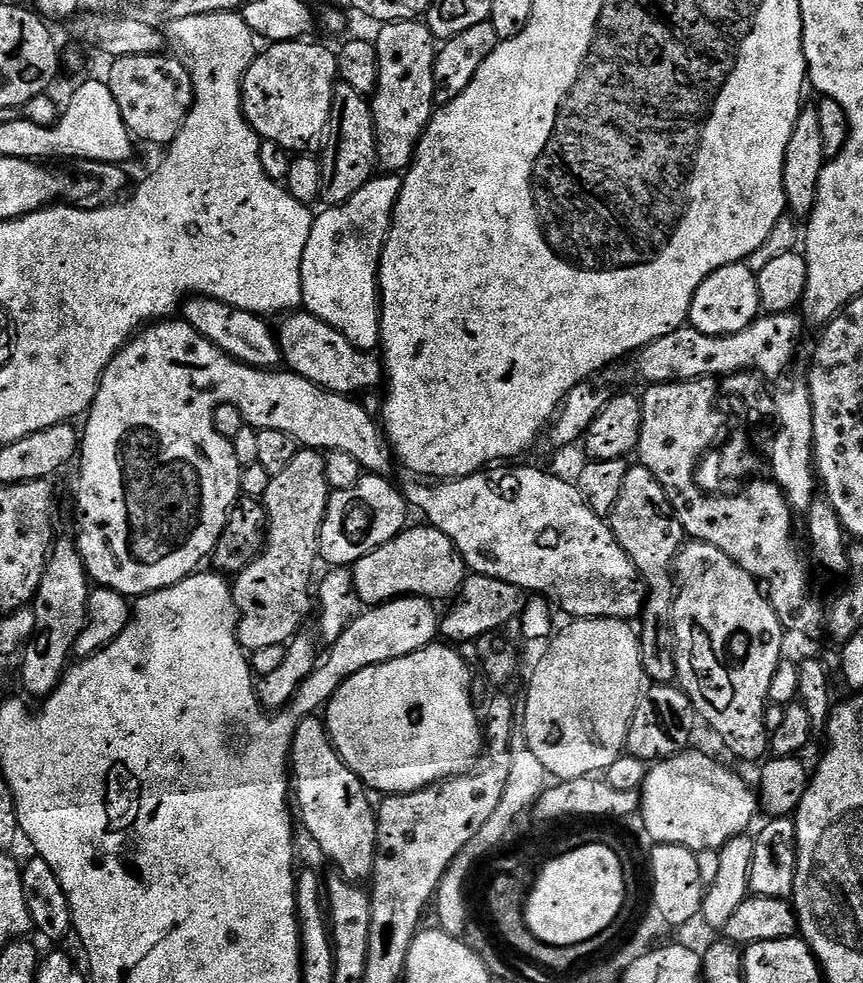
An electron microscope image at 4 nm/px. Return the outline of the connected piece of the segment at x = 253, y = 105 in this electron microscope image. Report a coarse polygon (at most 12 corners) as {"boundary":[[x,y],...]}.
{"boundary":[[268,44],[240,84],[249,126],[293,154],[321,147],[336,52]]}

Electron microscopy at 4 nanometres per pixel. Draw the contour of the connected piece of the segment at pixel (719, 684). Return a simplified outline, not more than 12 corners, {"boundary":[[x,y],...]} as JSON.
{"boundary":[[685,543],[670,632],[679,687],[746,762],[784,623],[718,546]]}

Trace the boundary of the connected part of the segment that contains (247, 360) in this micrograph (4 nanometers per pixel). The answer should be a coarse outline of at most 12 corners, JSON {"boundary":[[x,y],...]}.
{"boundary":[[209,296],[182,319],[241,364],[281,367],[263,315]]}

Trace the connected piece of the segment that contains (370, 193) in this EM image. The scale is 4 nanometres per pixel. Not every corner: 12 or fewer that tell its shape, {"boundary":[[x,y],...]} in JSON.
{"boundary":[[377,174],[313,219],[305,311],[380,344],[380,260],[403,185]]}

